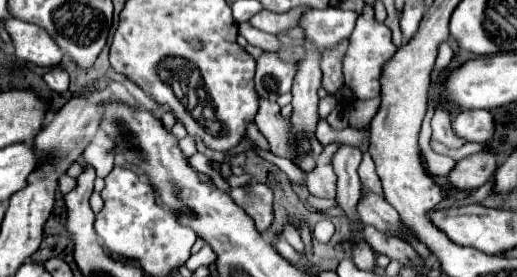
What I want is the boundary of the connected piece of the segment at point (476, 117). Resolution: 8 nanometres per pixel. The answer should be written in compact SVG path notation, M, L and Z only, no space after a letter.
M460 111L452 119L452 131L468 143L488 143L494 133L494 121L490 111Z

